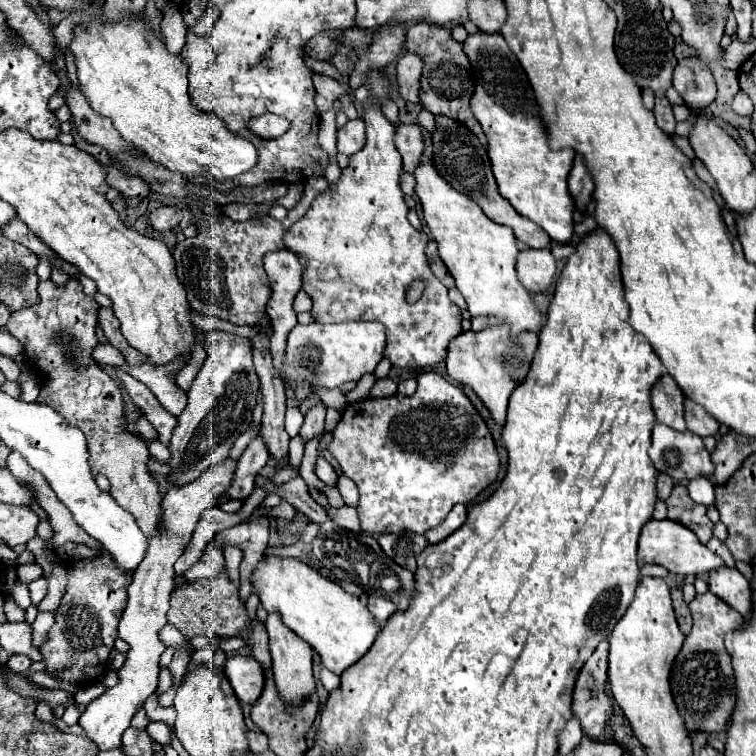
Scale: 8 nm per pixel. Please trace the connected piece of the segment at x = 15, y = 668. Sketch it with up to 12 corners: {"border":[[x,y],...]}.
{"border":[[14,654],[8,660],[10,670],[26,674],[30,660],[26,654]]}

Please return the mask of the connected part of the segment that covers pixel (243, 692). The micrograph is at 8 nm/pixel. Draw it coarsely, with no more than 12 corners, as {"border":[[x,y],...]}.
{"border":[[254,656],[226,660],[226,676],[240,702],[264,690],[264,668]]}

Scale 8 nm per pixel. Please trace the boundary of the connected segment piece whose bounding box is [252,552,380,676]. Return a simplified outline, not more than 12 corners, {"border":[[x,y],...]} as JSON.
{"border":[[264,552],[252,592],[338,676],[380,632],[356,596]]}

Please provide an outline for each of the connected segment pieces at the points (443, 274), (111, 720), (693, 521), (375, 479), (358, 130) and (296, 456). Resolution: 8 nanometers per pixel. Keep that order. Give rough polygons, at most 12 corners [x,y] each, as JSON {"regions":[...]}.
{"regions":[[[428,242],[426,256],[434,276],[446,288],[454,286],[444,262],[436,252],[436,242]],[[228,458],[170,488],[160,536],[128,588],[120,682],[78,722],[114,750],[156,692],[174,562],[230,486]],[[676,484],[666,500],[668,518],[690,528],[706,544],[712,522],[706,506]],[[436,372],[344,410],[326,450],[372,536],[424,534],[498,478]],[[364,120],[338,128],[338,152],[356,154],[366,142]],[[302,438],[290,440],[288,462],[300,466],[304,444]]]}

